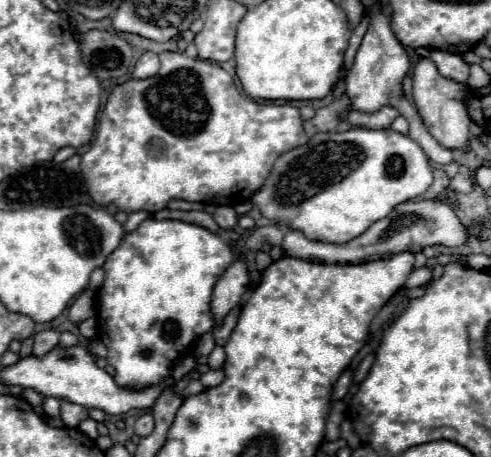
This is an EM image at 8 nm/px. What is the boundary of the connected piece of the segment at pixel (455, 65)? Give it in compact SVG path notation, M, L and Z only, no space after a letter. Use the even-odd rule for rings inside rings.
M433 50L429 58L433 60L444 77L466 84L469 76L469 64L465 64L461 60L461 56L451 54L451 52L443 52L443 50Z

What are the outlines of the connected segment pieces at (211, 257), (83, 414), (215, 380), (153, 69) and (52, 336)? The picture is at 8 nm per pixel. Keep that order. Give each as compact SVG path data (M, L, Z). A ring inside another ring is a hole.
M147 218L137 230L127 232L121 246L107 258L105 282L99 290L99 340L107 346L107 364L113 366L115 360L115 382L123 388L141 390L155 386L169 378L171 364L197 340L201 334L209 332L215 322L209 310L211 292L219 276L233 262L231 248L207 228L197 224L187 224L181 220L155 220Z
M61 402L61 420L65 422L67 428L75 428L79 422L89 418L89 410L79 406L79 404L71 404L71 402Z
M217 368L217 370L207 370L205 374L201 374L201 384L205 388L213 388L213 386L219 386L223 382L223 368Z
M145 52L135 68L133 68L133 78L149 78L159 72L159 56L155 52Z
M50 329L48 331L42 331L36 334L33 343L32 353L34 356L41 358L44 356L51 348L55 347L59 343L61 333L55 329Z

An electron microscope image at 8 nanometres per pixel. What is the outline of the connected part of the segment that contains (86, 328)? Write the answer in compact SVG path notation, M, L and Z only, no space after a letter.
M95 318L83 320L83 322L79 322L79 324L77 324L77 328L79 328L81 336L85 336L85 338L93 338L93 336L95 336L95 332L97 332L97 320L95 320Z

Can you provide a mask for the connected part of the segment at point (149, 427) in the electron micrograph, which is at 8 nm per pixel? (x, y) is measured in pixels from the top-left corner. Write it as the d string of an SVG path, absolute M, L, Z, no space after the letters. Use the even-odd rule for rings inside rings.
M143 414L141 418L137 418L135 434L137 436L149 436L151 432L153 432L153 416L151 414Z

